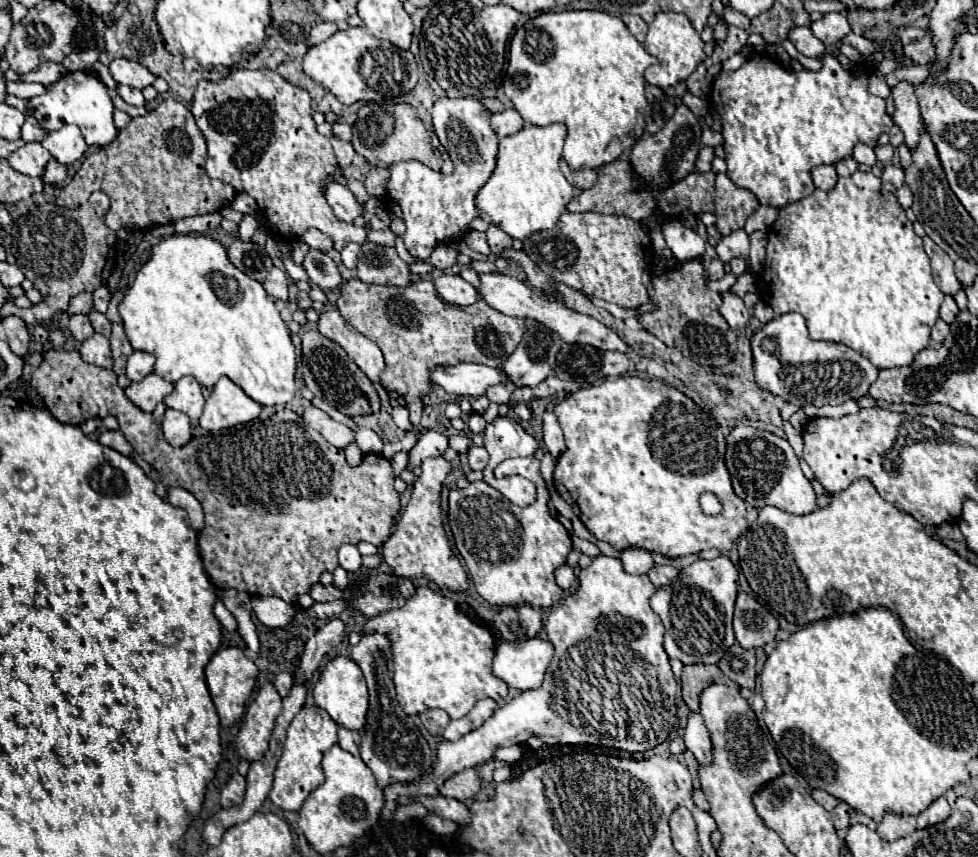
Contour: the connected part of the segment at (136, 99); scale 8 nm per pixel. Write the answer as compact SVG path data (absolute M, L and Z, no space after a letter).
M118 85L116 91L118 91L118 95L120 95L128 105L136 105L136 107L142 107L142 105L144 105L144 97L142 97L142 91L140 91L140 89L126 87L126 85Z

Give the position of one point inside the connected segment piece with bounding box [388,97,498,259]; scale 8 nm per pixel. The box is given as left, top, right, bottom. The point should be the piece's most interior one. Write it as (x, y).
(438, 208)

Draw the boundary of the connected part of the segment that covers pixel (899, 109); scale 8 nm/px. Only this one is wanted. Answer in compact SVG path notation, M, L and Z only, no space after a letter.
M898 81L890 89L890 97L894 99L894 123L904 131L906 145L916 147L922 129L922 115L918 107L918 99L914 95L914 85L908 81Z

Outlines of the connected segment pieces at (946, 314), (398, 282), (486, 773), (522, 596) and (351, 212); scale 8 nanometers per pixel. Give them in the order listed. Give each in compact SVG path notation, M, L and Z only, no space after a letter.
M946 297L944 303L942 303L942 307L940 307L940 317L950 325L950 323L954 323L954 319L956 319L958 313L960 313L960 309L958 309L956 301L952 297Z
M364 243L360 247L356 275L364 283L390 287L408 287L412 283L410 265L398 257L394 247L378 243Z
M491 759L490 761L486 762L482 766L478 768L479 775L482 779L486 782L490 782L493 779L493 772L496 768L500 766L508 765L506 762L498 761L496 759Z
M530 457L530 481L538 489L534 505L516 507L500 491L484 481L466 489L452 489L448 495L448 521L476 591L490 605L532 605L556 607L564 591L554 581L554 571L566 563L572 539L564 525L548 513L548 489L540 477L540 461Z
M330 183L326 189L326 199L340 221L352 223L358 215L362 215L362 205L356 201L354 193L346 185Z

